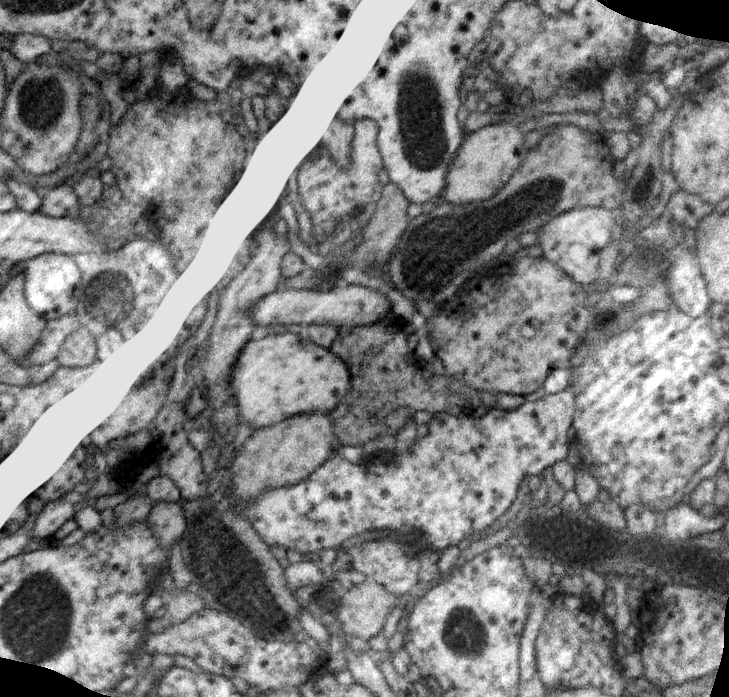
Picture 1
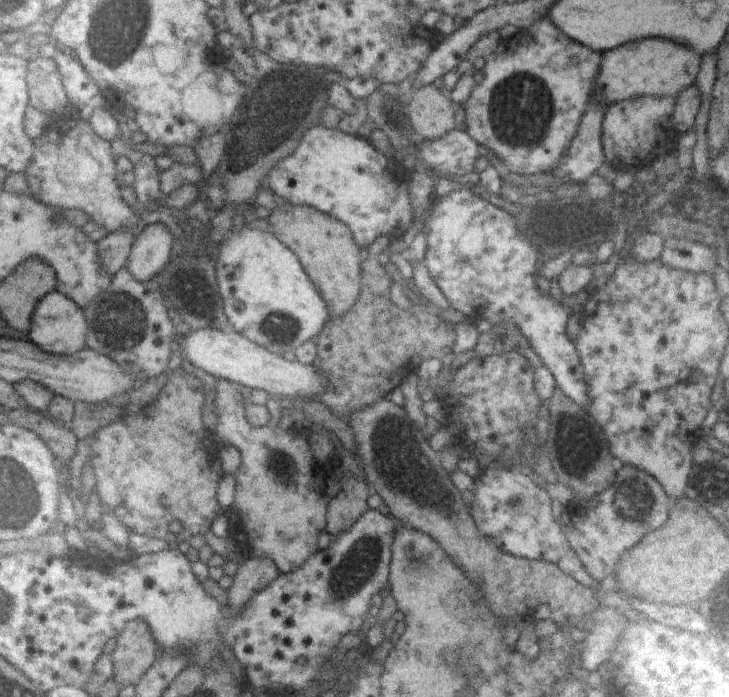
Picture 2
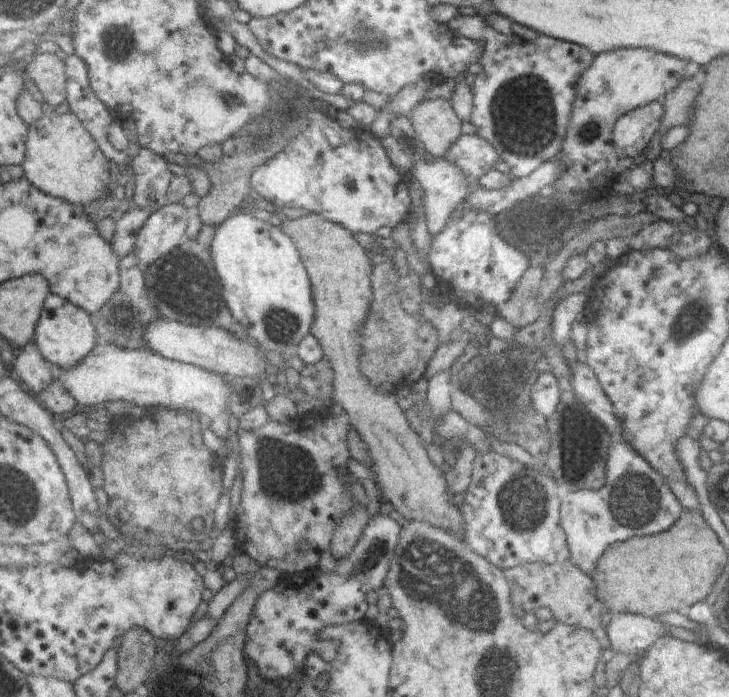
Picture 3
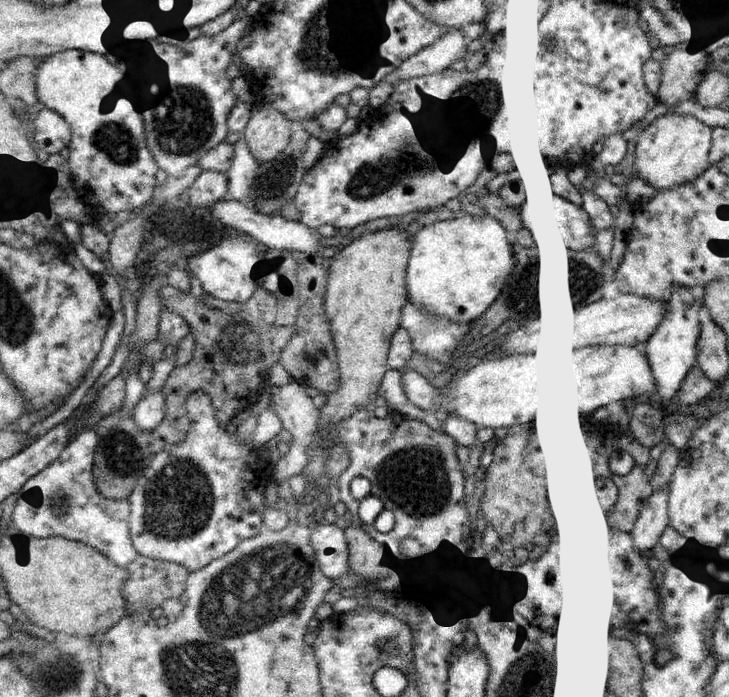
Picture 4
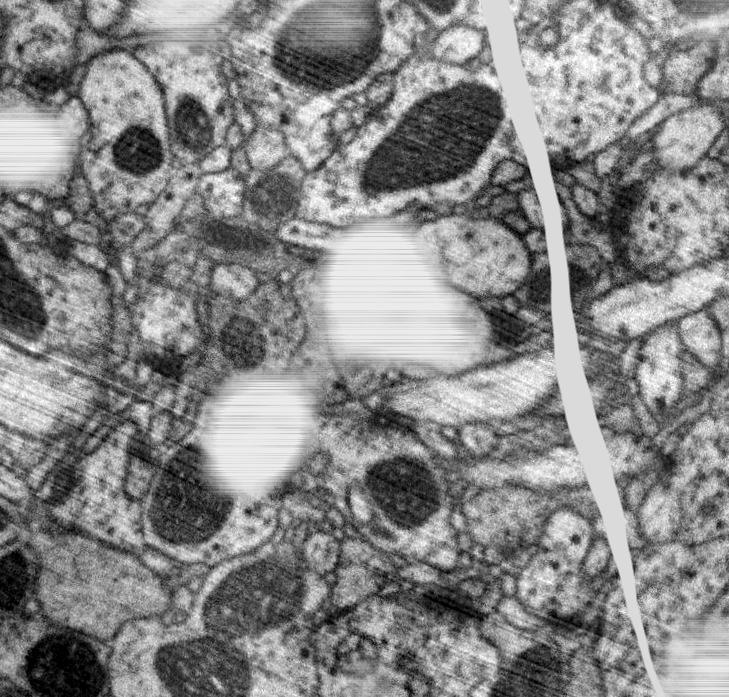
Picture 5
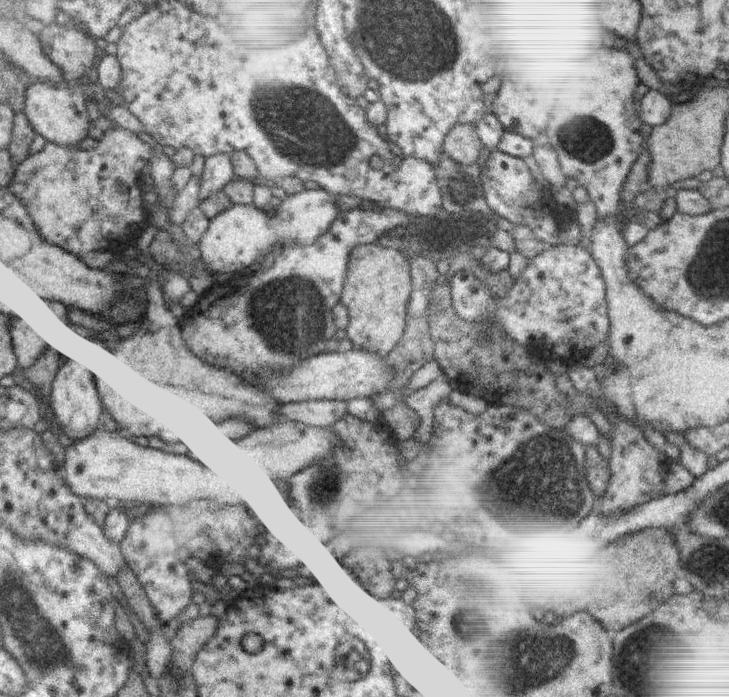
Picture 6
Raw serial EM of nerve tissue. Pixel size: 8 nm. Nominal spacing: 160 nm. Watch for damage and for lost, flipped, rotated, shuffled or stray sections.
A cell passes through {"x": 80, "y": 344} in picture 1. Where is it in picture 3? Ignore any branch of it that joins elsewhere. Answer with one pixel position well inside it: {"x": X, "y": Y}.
{"x": 126, "y": 228}

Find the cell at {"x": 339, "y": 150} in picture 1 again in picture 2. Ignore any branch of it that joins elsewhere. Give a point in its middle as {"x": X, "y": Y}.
{"x": 254, "y": 574}

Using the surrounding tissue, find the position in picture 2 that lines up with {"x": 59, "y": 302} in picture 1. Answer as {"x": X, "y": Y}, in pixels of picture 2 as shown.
{"x": 67, "y": 305}

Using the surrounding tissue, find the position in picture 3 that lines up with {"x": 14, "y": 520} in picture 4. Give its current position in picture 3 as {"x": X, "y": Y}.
{"x": 684, "y": 517}

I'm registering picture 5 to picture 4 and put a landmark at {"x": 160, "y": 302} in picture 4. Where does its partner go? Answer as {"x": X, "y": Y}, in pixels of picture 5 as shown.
{"x": 171, "y": 304}

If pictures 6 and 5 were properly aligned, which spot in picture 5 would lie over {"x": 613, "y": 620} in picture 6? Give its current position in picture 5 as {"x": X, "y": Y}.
{"x": 108, "y": 630}

